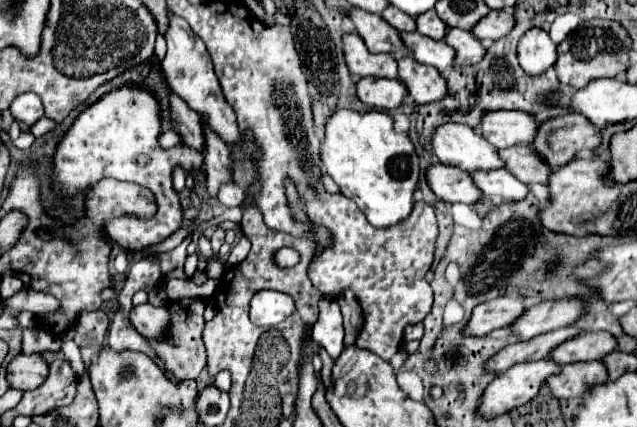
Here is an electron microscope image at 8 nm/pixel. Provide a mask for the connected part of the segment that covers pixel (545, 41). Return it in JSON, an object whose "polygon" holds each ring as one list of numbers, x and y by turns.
{"polygon":[[533,28,519,42,519,64,529,76,541,76,557,62,557,44,545,30]]}

